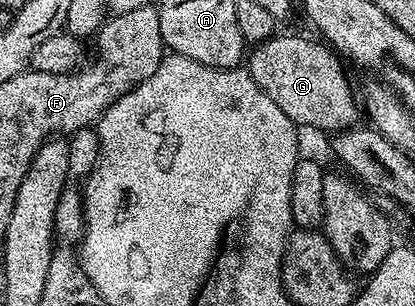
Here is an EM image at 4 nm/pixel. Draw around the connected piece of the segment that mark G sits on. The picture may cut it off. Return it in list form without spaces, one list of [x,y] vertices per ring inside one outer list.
[[[273,34],[268,40],[255,45],[247,53],[246,67],[248,73],[258,82],[258,86],[266,94],[266,98],[274,98],[274,106],[286,114],[296,125],[308,128],[317,128],[320,132],[335,134],[345,128],[353,127],[356,120],[362,116],[362,108],[352,97],[352,92],[348,89],[348,80],[344,77],[344,72],[340,69],[341,57],[327,43],[319,39],[307,40],[304,36],[280,36]]]

